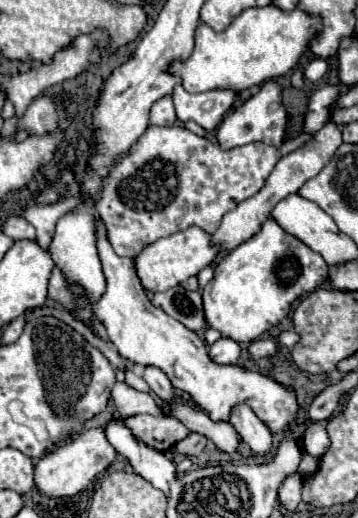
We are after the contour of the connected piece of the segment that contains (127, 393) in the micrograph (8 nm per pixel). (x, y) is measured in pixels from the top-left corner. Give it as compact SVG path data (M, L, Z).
M118 382L112 388L112 398L114 404L118 408L118 412L126 418L126 416L134 416L134 414L152 414L152 416L168 416L162 408L158 408L158 404L154 404L154 398L150 394L138 392L122 382Z

